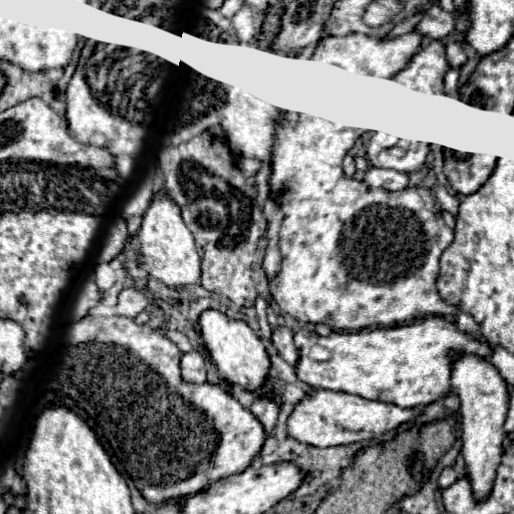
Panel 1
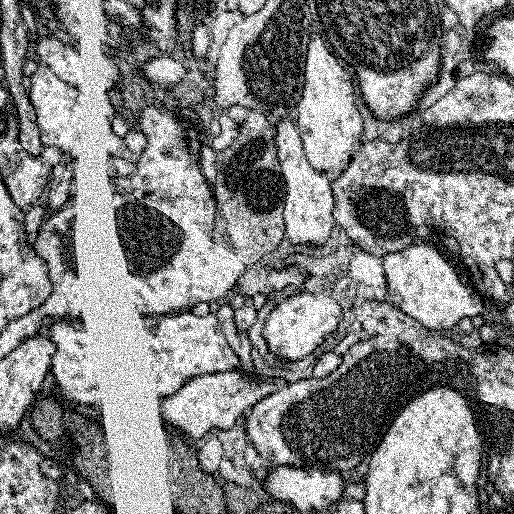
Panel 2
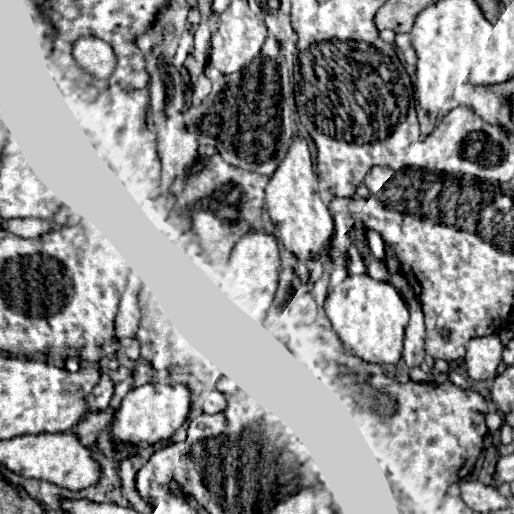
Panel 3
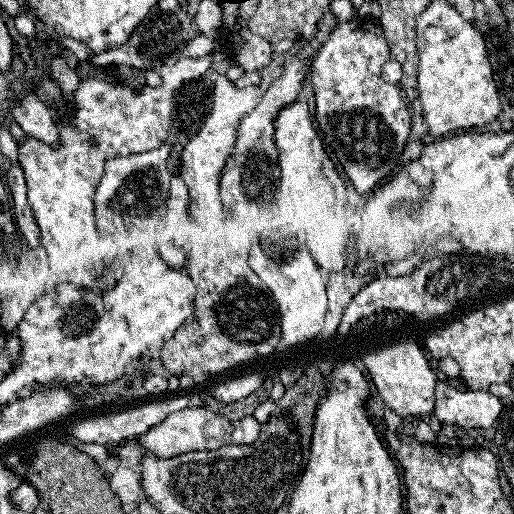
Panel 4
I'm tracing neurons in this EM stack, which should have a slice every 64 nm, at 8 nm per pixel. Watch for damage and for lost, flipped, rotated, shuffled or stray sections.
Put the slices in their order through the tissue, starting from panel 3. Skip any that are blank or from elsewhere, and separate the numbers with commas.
3, 1, 2, 4

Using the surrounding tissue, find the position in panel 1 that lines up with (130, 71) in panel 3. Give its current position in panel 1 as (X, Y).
(340, 20)

